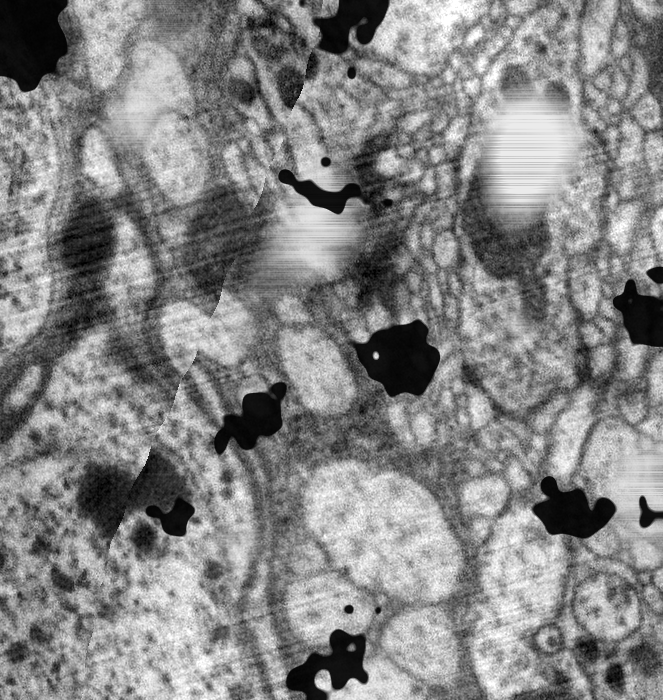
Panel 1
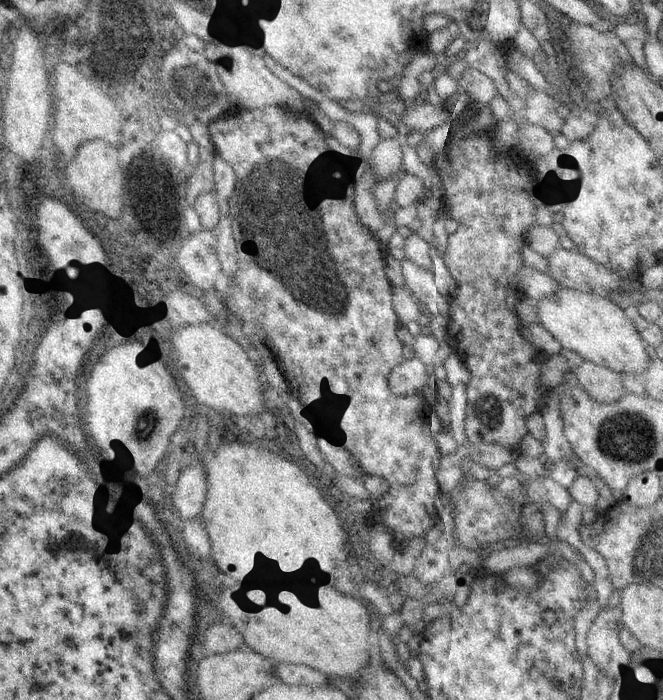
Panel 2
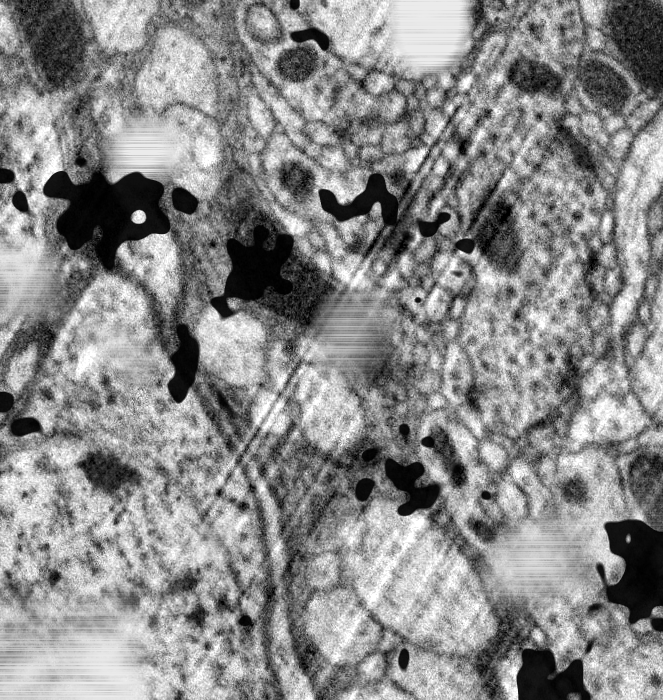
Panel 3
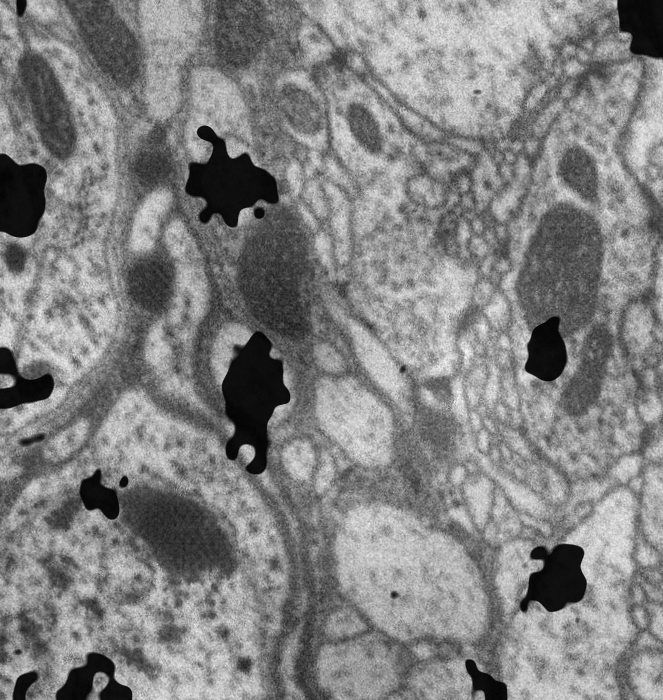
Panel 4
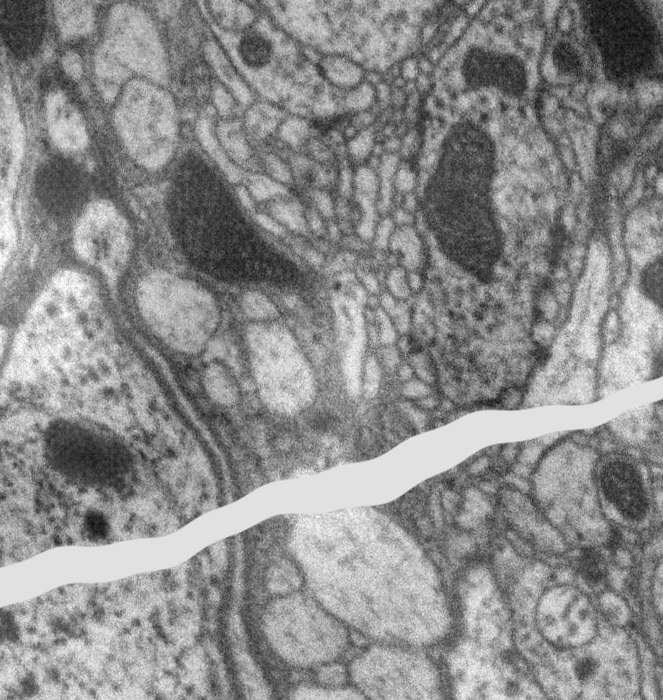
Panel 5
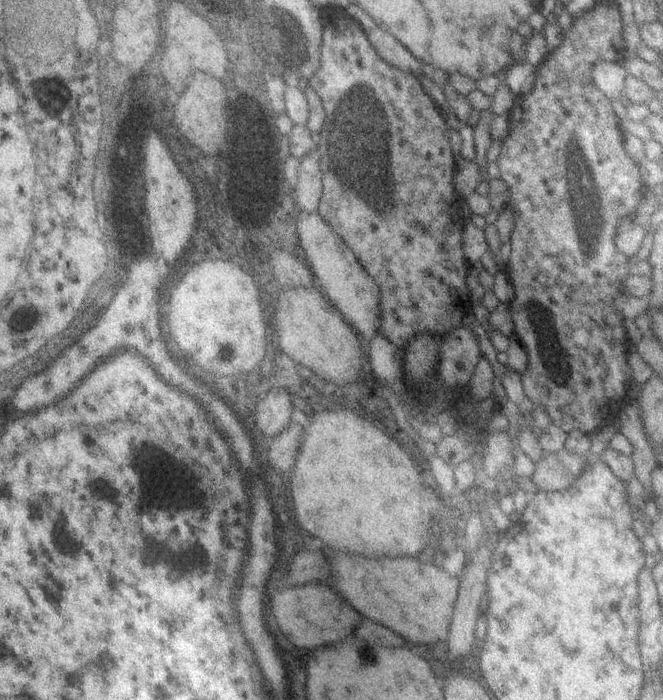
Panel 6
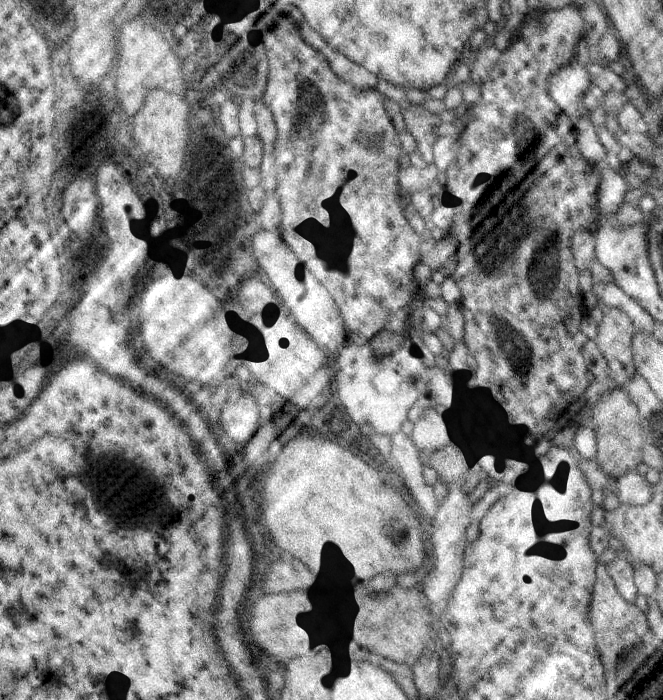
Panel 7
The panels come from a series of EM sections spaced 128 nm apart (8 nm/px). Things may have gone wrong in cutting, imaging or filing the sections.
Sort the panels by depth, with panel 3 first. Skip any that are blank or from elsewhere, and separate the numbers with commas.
3, 5, 1, 4, 7, 6, 2

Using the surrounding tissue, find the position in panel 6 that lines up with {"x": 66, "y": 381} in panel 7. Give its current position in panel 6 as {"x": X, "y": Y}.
{"x": 108, "y": 364}

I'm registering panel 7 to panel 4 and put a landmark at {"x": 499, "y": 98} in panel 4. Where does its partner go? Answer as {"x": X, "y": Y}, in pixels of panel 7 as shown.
{"x": 437, "y": 48}

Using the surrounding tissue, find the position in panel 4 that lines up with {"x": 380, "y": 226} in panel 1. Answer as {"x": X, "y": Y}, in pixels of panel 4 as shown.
{"x": 433, "y": 291}

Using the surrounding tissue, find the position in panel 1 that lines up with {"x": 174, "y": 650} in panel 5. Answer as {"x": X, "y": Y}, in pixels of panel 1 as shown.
{"x": 210, "y": 631}

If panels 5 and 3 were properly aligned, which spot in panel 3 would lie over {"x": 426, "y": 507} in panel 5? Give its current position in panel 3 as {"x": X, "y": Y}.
{"x": 456, "y": 496}

